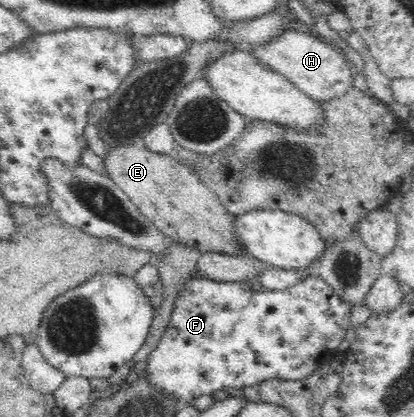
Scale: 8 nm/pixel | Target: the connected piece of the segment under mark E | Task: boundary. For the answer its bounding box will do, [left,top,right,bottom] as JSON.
[103,145,247,254]

